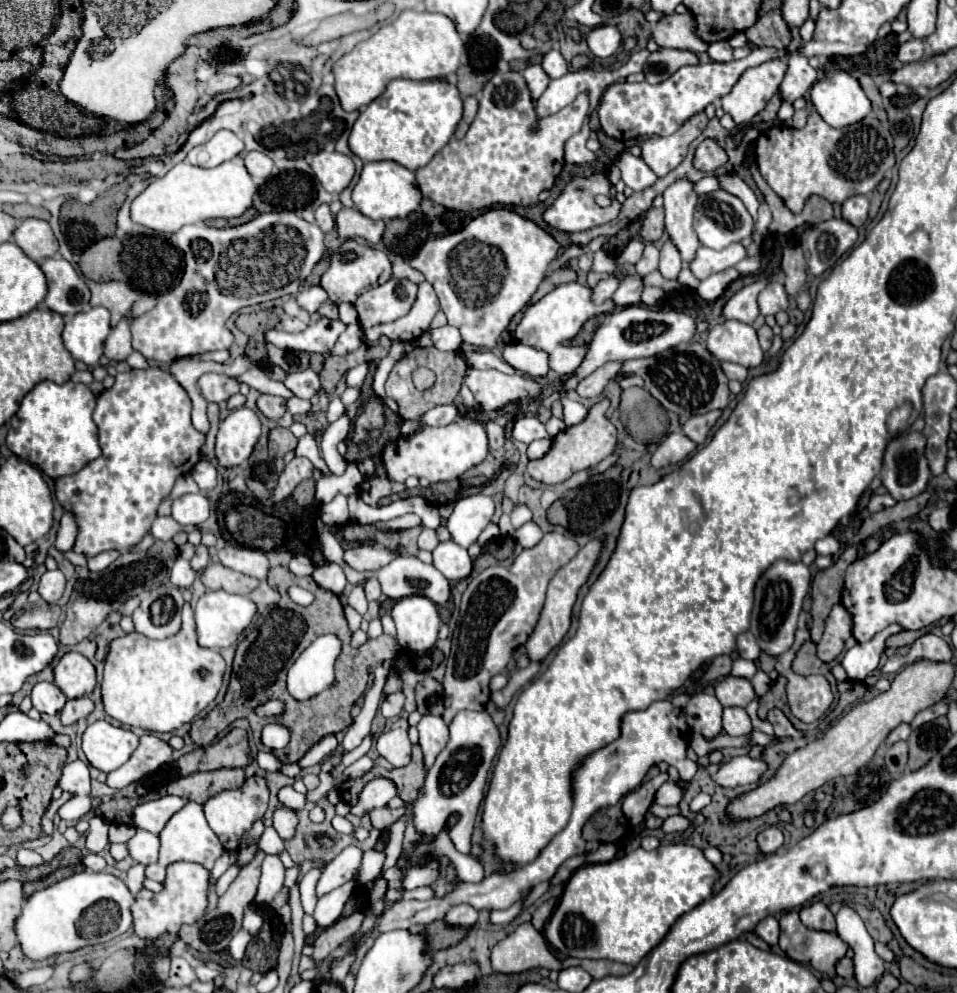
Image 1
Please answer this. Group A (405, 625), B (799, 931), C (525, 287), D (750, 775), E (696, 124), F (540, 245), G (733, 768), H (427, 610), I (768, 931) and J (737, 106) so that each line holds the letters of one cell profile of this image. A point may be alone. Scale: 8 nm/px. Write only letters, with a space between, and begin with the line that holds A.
A H
B
C F
D G
E
I
J

